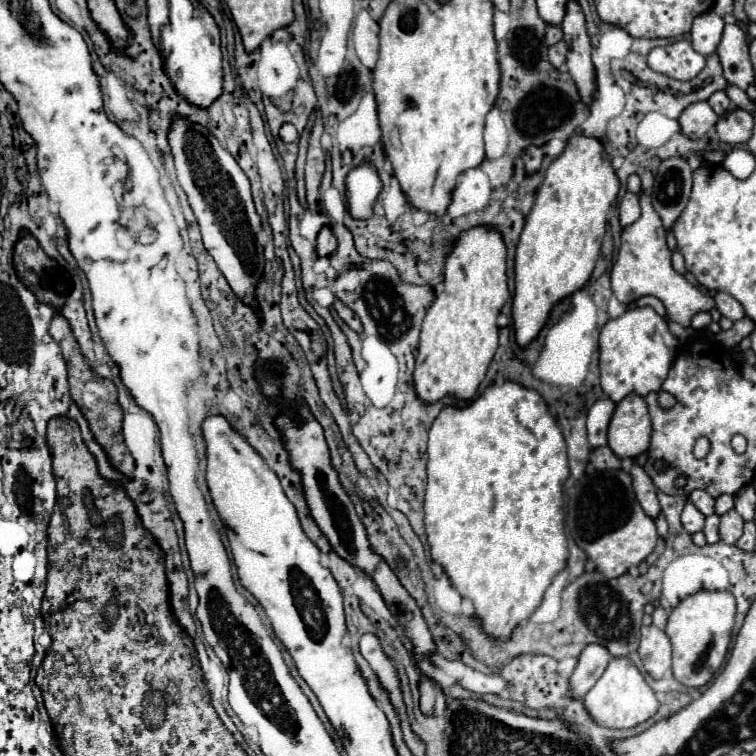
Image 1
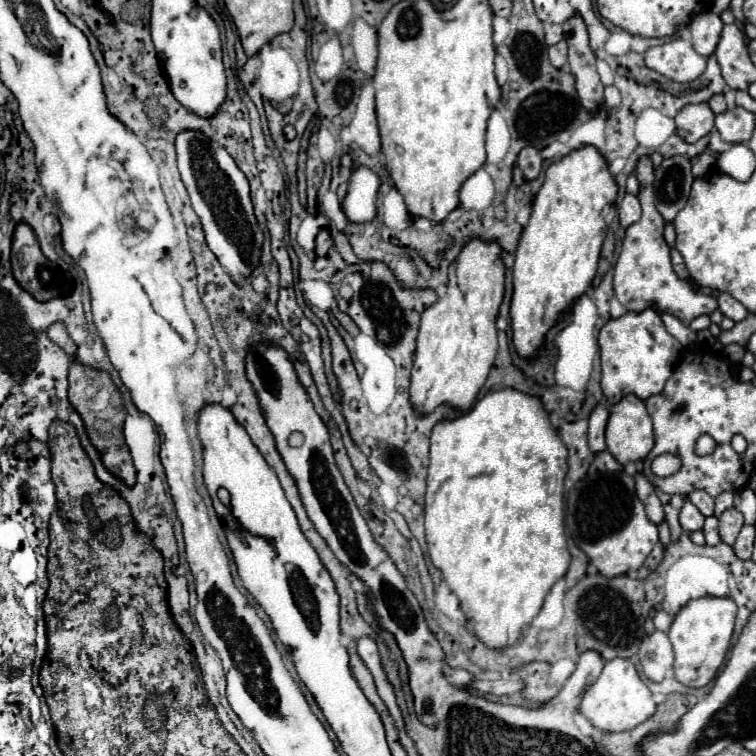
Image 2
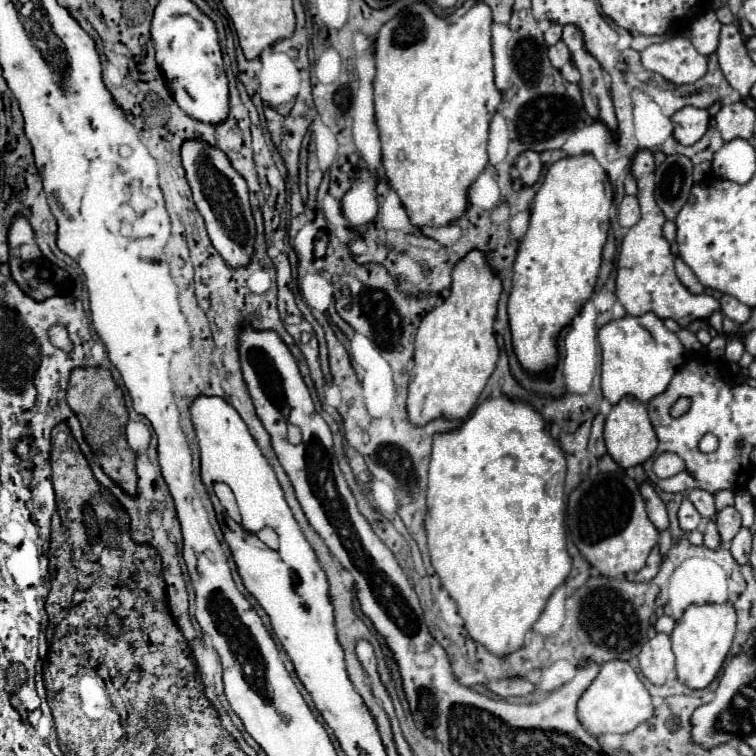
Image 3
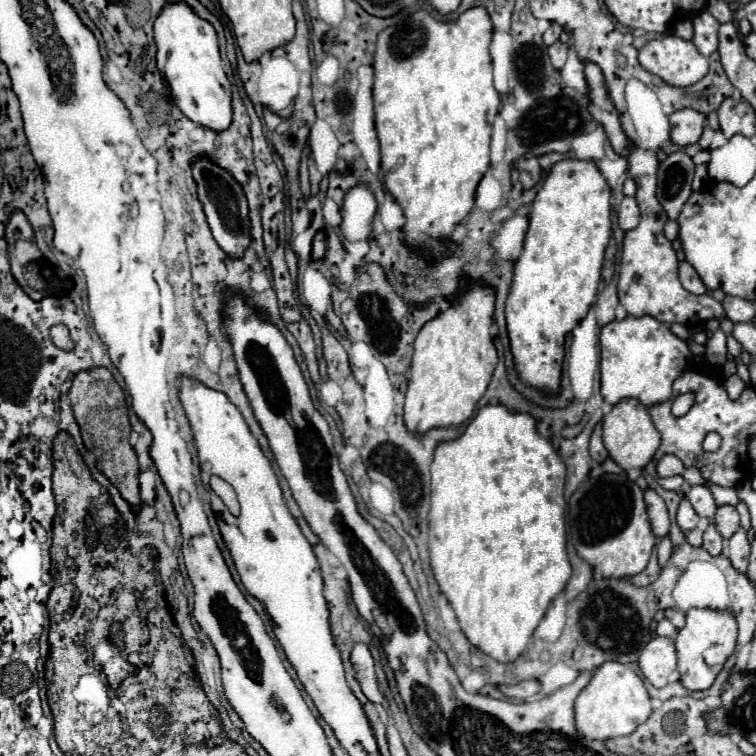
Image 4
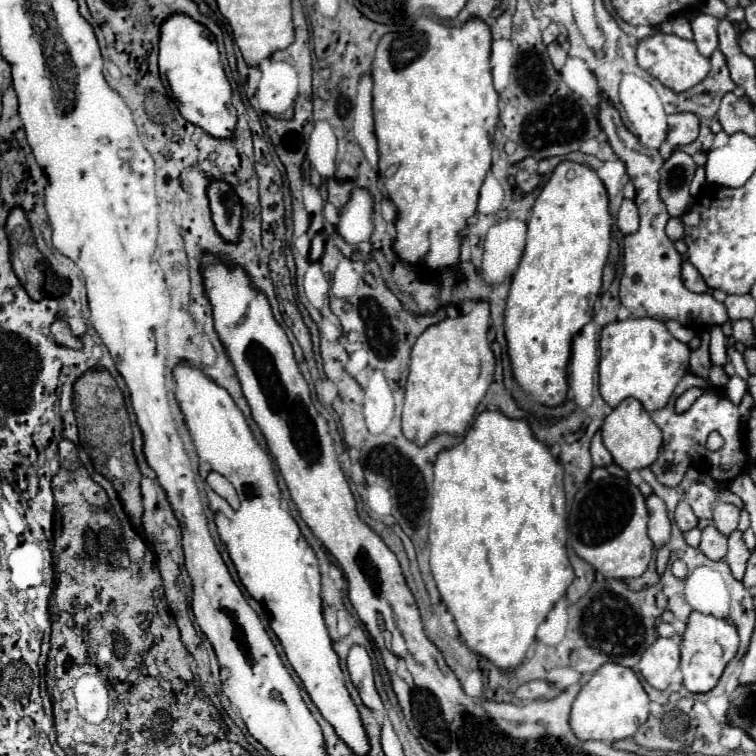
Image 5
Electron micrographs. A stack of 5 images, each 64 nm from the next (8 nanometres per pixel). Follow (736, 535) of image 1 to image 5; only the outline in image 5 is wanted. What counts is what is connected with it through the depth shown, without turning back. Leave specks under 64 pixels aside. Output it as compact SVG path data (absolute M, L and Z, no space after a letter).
M718 502L714 506L712 522L724 536L730 536L738 528L738 520L740 520L740 510L736 506L724 502Z

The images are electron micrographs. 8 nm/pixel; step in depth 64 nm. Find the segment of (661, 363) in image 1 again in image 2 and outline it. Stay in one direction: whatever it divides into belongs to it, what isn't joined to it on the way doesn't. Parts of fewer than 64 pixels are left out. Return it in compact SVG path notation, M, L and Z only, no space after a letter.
M646 308L642 312L628 312L622 318L606 322L598 334L598 346L600 360L602 360L602 382L600 384L602 384L604 396L610 404L620 402L626 394L636 394L642 400L646 400L652 394L660 394L666 380L670 378L674 366L678 364L680 350L682 350L680 342L666 332L664 322L660 320L658 312L652 308Z

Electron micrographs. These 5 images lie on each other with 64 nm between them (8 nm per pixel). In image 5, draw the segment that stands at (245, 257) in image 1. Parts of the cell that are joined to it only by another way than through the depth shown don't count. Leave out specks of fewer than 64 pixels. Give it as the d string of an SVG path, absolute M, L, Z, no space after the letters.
M212 180L212 184L208 184L206 188L206 196L216 232L222 236L224 242L238 244L242 236L242 200L224 180Z

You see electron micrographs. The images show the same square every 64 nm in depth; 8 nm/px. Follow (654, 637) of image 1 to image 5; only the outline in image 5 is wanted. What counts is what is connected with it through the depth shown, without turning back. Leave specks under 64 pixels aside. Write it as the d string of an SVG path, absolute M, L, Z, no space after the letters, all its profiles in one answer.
M658 638L644 650L638 662L640 674L656 690L664 690L670 684L672 672L680 664L680 644L672 638Z

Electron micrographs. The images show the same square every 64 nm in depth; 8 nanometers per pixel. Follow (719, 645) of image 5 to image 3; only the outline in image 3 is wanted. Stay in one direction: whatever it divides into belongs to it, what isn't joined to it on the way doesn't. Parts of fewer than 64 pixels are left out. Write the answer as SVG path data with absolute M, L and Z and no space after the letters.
M730 602L724 604L690 604L684 616L676 622L674 632L670 634L672 650L676 654L676 672L678 680L688 688L706 688L718 674L724 664L726 654L730 652L732 638L736 630L736 610Z

